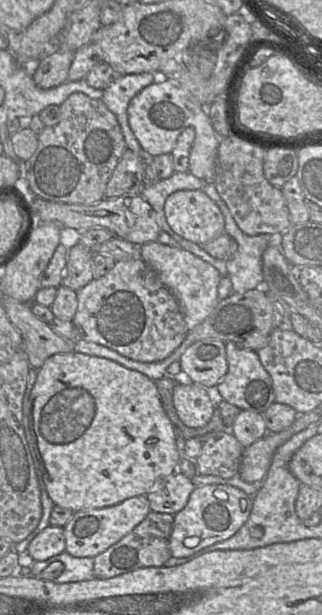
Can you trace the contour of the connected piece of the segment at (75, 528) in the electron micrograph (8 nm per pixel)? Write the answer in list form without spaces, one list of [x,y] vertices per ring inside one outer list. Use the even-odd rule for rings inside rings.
[[[145,495],[128,498],[116,505],[74,512],[64,528],[65,551],[75,557],[95,557],[117,543],[140,524],[151,511]]]

